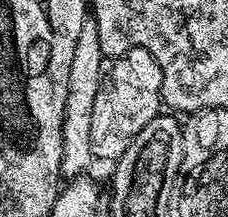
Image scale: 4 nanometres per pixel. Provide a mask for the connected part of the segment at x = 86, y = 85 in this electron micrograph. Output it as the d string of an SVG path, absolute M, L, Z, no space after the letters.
M91 19L83 23L79 39L75 42L75 56L71 58L71 75L67 75L67 107L63 111L63 159L61 176L65 179L82 176L95 158L91 151L91 111L95 107L95 94L99 92L99 83L107 58L99 47L99 31Z

